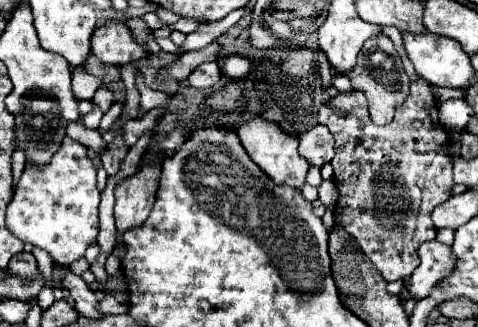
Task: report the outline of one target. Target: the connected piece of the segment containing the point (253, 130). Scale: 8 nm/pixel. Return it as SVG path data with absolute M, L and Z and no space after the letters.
M253 118L251 122L243 124L237 128L237 136L245 148L245 152L249 154L249 158L275 182L275 184L285 184L291 186L295 190L301 190L305 184L305 176L309 170L309 164L305 162L305 158L301 158L299 150L297 150L297 140L285 132L279 130L279 126L275 122L267 122L263 118Z

